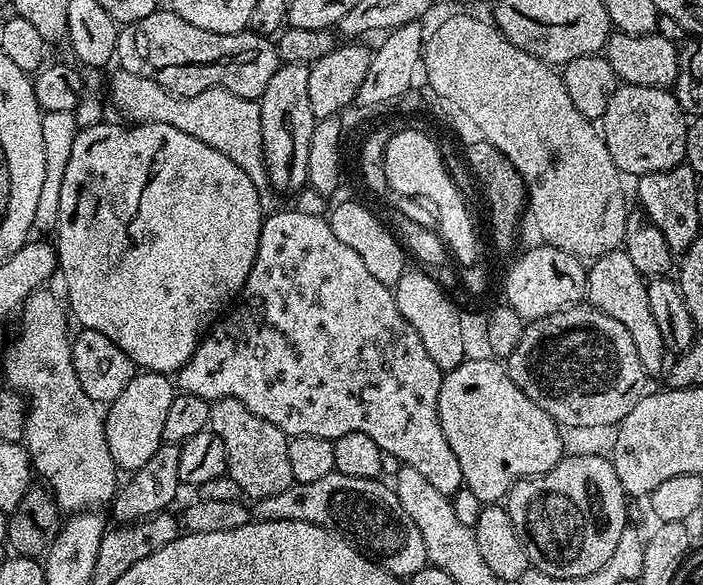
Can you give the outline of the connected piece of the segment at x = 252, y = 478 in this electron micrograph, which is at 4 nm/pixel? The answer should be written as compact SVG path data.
M222 398L210 403L208 428L218 438L222 438L222 446L226 446L228 470L226 475L238 482L241 493L249 501L270 498L274 494L282 494L293 484L290 474L289 437L274 422L266 422L266 418L258 418L242 402L234 398Z

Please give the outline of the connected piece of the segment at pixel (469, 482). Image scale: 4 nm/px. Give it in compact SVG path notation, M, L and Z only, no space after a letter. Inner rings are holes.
M465 358L454 370L444 373L444 381L438 390L438 422L442 422L442 434L462 466L464 487L468 488L484 505L503 501L512 485L526 476L537 476L550 470L565 455L560 441L561 425L546 414L508 376L508 369L499 359L472 360Z

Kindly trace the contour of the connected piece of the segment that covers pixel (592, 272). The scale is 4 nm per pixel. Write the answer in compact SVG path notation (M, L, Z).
M622 250L607 252L595 257L587 265L588 291L586 300L591 307L598 309L602 314L614 318L630 334L634 342L634 351L638 354L638 362L642 362L645 377L652 378L665 371L666 349L662 342L662 334L658 325L654 323L654 314L650 311L650 298L646 298L648 280L635 268L634 262Z

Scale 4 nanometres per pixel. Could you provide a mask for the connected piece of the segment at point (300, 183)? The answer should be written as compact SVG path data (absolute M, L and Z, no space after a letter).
M285 64L266 82L266 90L259 98L262 114L262 146L264 147L264 169L268 171L268 183L277 193L305 191L308 183L310 159L310 134L314 134L317 118L310 110L310 74L307 64Z

